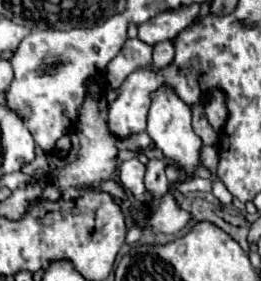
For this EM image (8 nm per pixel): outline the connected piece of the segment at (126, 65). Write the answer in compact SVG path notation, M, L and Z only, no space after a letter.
M137 37L127 39L125 45L121 47L119 55L115 59L111 59L109 65L105 67L105 83L107 83L107 87L117 89L131 71L151 63L151 53L153 53L153 47L143 43L141 39L137 39Z

